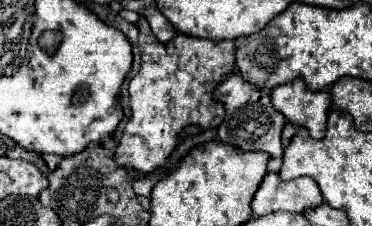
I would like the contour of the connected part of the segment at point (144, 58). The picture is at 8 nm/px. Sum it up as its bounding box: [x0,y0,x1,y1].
[115,32,235,174]

